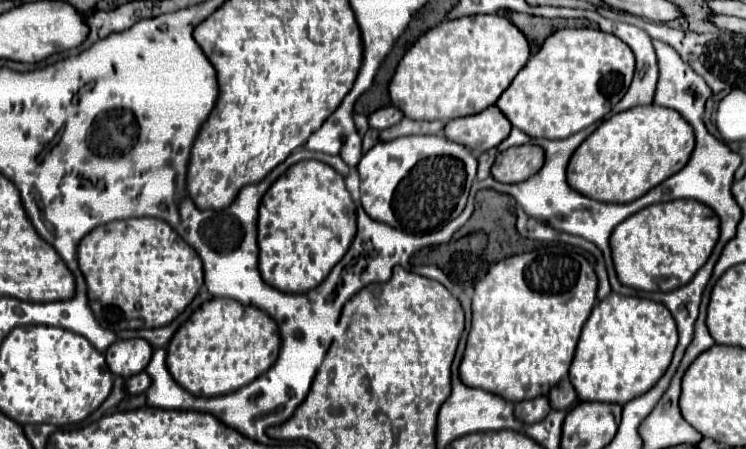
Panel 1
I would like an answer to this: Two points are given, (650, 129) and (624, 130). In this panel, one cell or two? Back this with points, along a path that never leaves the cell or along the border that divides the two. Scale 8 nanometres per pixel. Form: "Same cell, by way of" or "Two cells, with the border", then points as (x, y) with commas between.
Same cell, by way of (635, 127), (628, 120)

